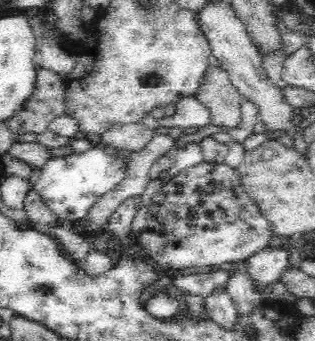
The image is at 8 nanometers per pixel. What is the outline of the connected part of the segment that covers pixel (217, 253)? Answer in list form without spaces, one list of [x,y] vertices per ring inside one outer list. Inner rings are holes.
[[[203,161],[166,180],[161,190],[153,195],[139,242],[149,260],[169,272],[191,266],[217,266],[225,262],[241,265],[252,254],[269,248],[269,241],[275,235],[273,225],[261,215],[255,201],[244,191],[237,171],[224,162]]]

